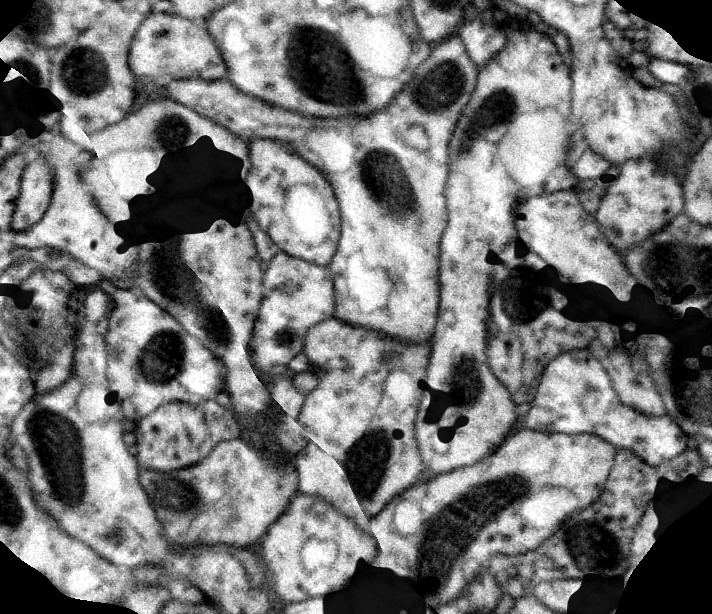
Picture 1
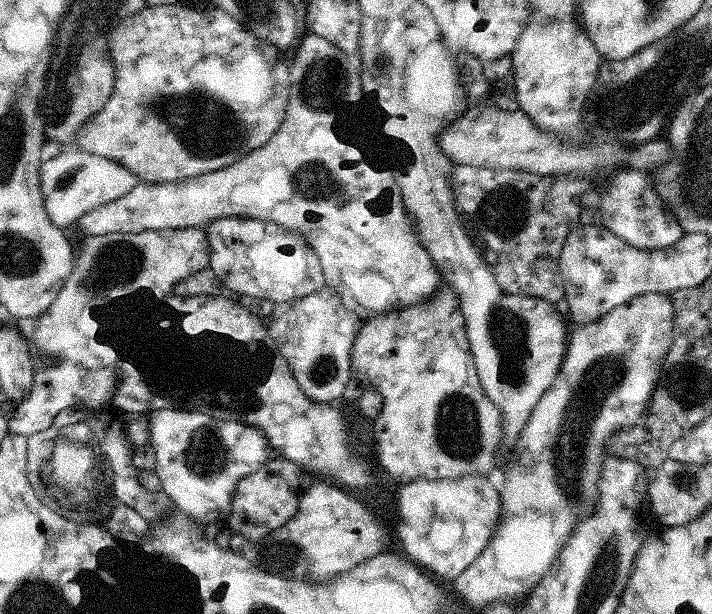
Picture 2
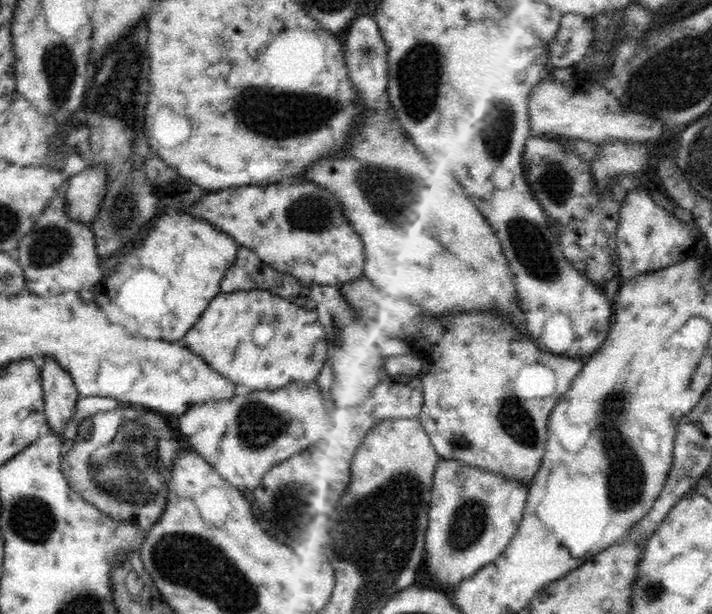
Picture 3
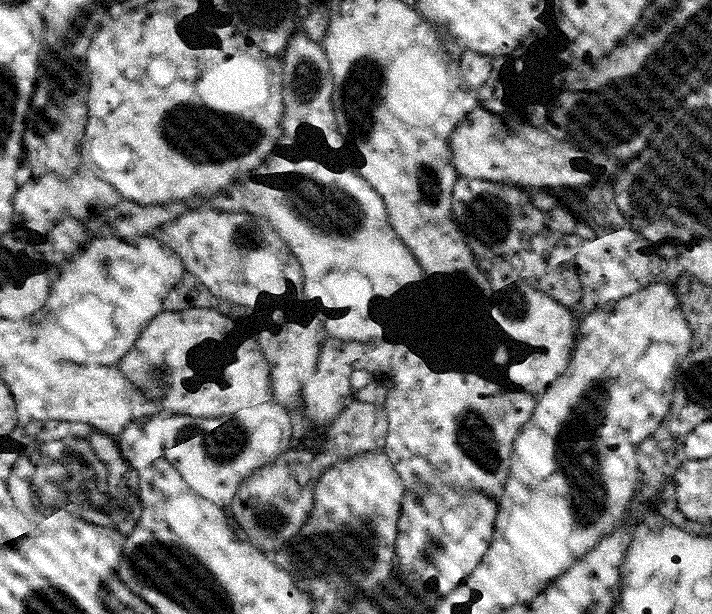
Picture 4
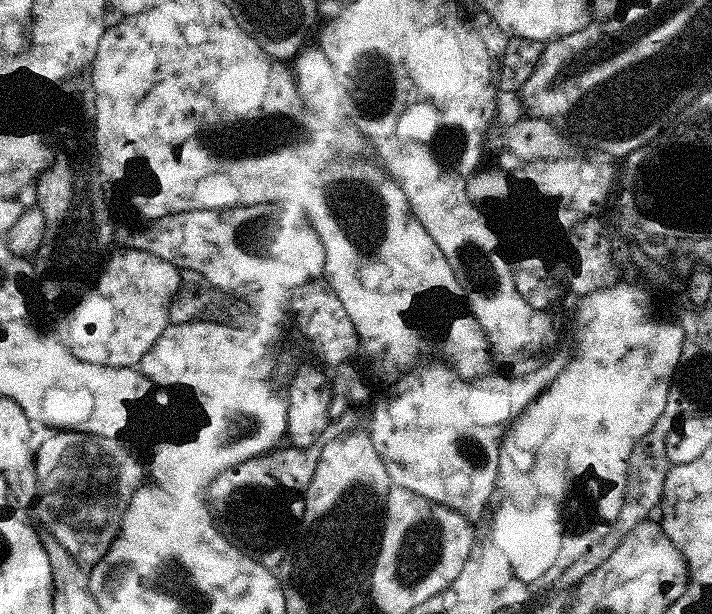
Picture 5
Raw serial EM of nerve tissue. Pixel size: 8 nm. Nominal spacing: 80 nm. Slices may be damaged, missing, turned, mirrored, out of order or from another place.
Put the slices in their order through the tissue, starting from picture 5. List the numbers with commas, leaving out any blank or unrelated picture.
5, 3, 4, 1, 2

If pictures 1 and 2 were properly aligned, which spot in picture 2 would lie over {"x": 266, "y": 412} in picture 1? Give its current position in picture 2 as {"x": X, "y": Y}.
{"x": 324, "y": 439}

